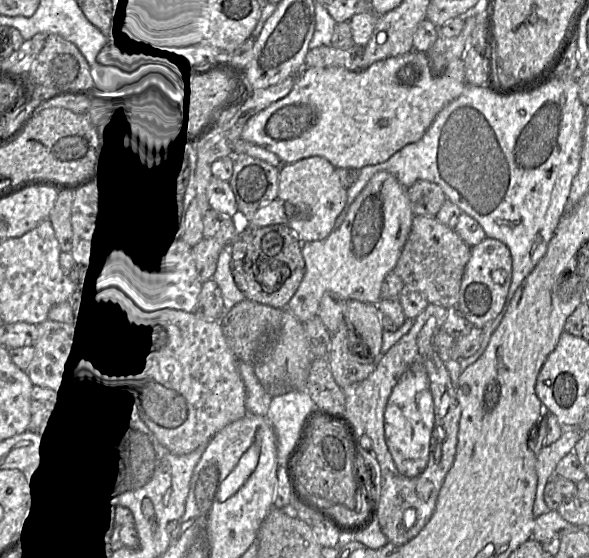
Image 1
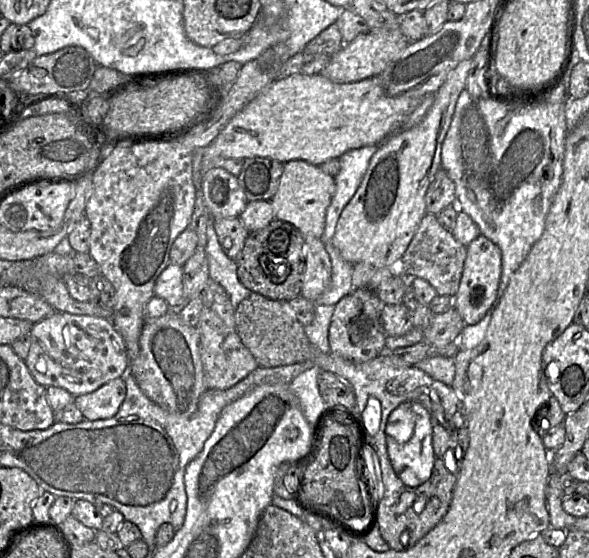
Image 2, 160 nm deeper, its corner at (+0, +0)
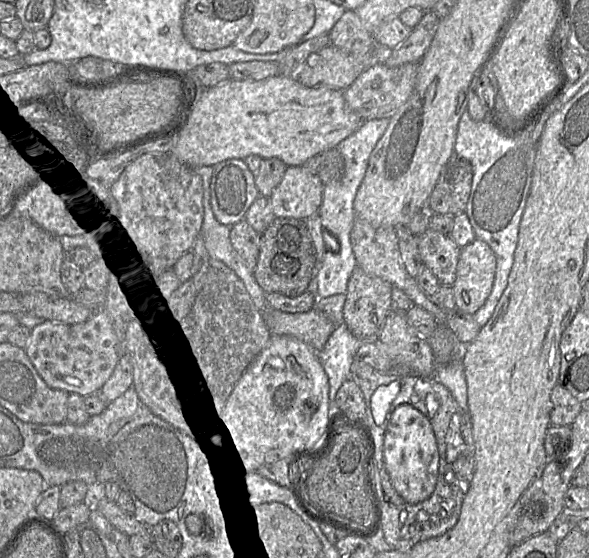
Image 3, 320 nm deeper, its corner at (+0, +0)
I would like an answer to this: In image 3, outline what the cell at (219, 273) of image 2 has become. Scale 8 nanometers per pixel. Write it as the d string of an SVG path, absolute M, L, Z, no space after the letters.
M212 166L194 167L194 171L201 177L203 189L203 222L200 237L203 238L205 247L211 259L223 262L232 269L242 280L247 292L255 306L261 310L266 308L265 292L259 286L230 241L230 228L217 221L210 204L210 180L213 173Z

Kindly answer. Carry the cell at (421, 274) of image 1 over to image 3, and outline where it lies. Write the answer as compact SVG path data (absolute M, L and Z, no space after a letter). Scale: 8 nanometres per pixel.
M431 227L416 237L425 267L434 273L440 285L452 286L456 279L461 248L450 235L444 235Z

